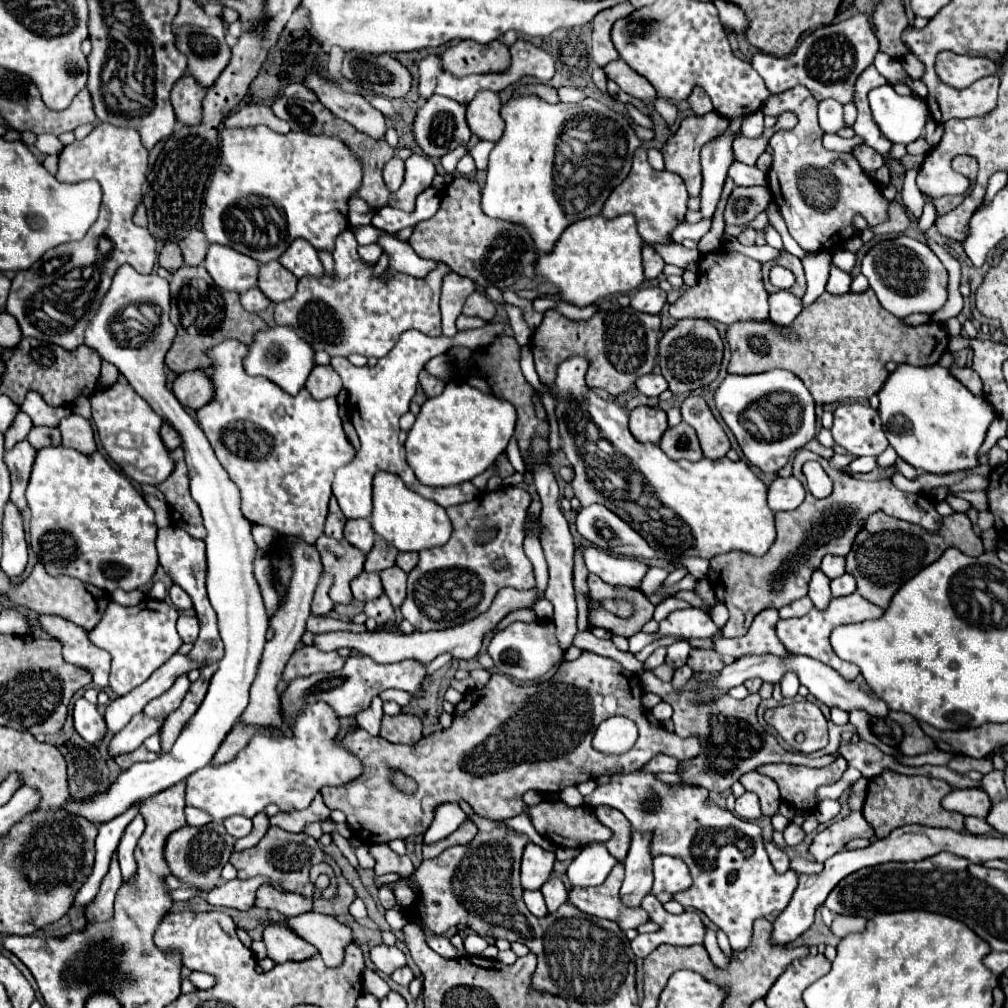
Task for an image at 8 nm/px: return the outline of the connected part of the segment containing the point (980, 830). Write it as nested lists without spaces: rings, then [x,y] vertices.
[[[967,818],[965,830],[973,832],[973,834],[983,834],[983,836],[993,834],[993,828],[987,824],[987,820],[981,820],[981,818]]]

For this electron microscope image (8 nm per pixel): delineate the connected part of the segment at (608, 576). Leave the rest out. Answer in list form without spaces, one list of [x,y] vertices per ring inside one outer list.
[[[581,546],[579,550],[583,554],[587,570],[597,574],[601,580],[605,580],[611,586],[637,588],[641,584],[641,578],[647,572],[647,564],[635,558],[611,556],[605,550],[595,546]]]

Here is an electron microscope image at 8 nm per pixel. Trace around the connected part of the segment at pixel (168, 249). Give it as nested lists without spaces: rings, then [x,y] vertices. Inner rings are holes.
[[[167,242],[163,246],[163,250],[159,252],[159,266],[167,268],[169,272],[177,272],[183,266],[183,256],[175,242]]]

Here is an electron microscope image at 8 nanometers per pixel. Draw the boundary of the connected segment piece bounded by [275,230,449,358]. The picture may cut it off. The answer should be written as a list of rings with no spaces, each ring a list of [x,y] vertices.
[[[343,230],[337,236],[333,260],[333,276],[301,278],[295,296],[275,306],[277,324],[293,326],[297,336],[311,344],[313,352],[325,350],[329,356],[363,354],[367,358],[381,358],[395,348],[399,336],[407,330],[419,330],[427,336],[441,334],[439,290],[443,274],[449,272],[445,264],[439,264],[425,278],[413,278],[401,272],[381,272],[375,276],[375,266],[363,262],[357,254],[357,240],[351,230]]]

